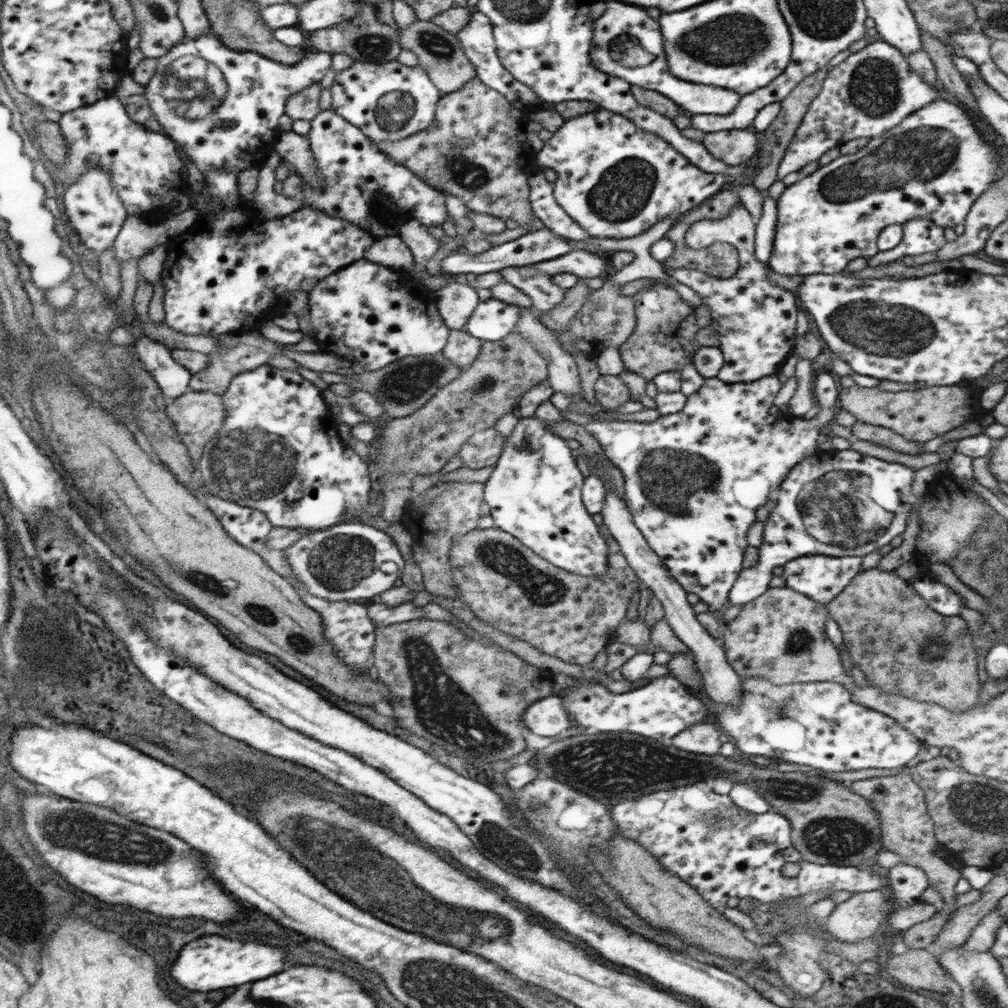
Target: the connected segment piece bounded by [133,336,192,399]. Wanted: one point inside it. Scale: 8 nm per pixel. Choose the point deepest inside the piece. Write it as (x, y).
(173, 379)

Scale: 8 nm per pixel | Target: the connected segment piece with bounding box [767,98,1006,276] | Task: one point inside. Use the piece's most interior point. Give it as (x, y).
(940, 163)

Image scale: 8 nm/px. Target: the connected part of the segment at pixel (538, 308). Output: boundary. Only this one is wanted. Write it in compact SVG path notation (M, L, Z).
M507 266L500 270L503 280L525 292L535 313L550 312L566 298L567 289L560 288L551 279L535 268L526 266Z

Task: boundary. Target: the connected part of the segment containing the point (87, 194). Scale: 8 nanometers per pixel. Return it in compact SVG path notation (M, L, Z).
M100 165L90 167L81 179L72 182L66 189L64 210L68 214L71 228L80 237L80 243L99 256L115 243L129 210L126 210L124 202L112 187L109 173L104 171Z

